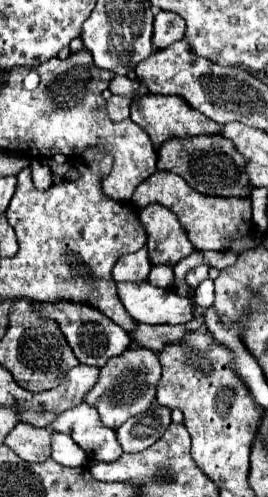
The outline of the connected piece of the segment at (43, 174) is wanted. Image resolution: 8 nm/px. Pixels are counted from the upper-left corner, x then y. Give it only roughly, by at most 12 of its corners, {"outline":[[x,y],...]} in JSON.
{"outline":[[31,160],[37,190],[51,186],[51,168],[43,160]]}

